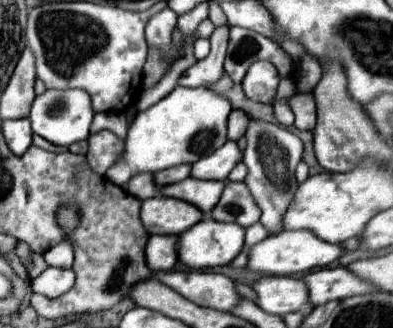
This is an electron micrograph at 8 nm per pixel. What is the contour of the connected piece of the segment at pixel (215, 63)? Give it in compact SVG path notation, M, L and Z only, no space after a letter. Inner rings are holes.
M217 27L211 35L211 53L203 59L191 65L181 77L179 85L183 87L211 87L217 83L223 75L223 59L227 51L227 39L229 39L229 27Z

